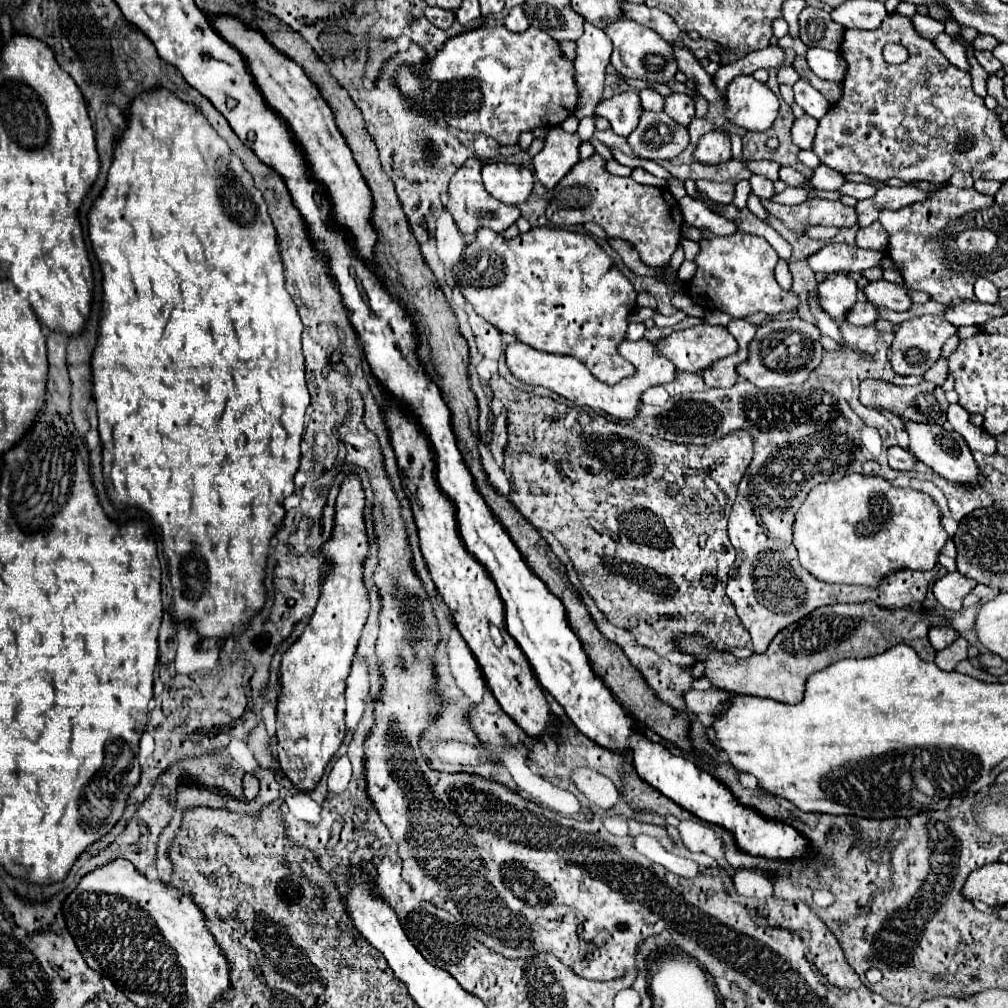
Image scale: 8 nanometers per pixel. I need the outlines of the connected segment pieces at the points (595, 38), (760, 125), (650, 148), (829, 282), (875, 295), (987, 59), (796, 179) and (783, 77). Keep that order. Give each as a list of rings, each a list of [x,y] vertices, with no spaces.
[[[584,24],[584,34],[576,40],[576,88],[578,88],[578,104],[574,116],[578,120],[586,116],[594,116],[596,106],[602,100],[604,88],[604,72],[610,62],[612,42],[604,34],[602,28],[592,24]]]
[[[752,76],[734,78],[724,102],[724,118],[746,132],[766,132],[778,116],[778,98]]]
[[[644,112],[638,128],[628,136],[628,144],[640,158],[672,160],[690,142],[688,128],[668,118],[664,112]]]
[[[834,272],[818,284],[818,302],[822,310],[836,320],[844,320],[846,308],[856,304],[856,294],[858,284],[846,272]]]
[[[886,280],[870,282],[866,288],[862,288],[862,292],[864,292],[866,300],[870,304],[874,304],[876,308],[888,308],[888,310],[904,312],[912,306],[906,288],[900,284],[890,284]]]
[[[974,50],[974,56],[976,56],[976,60],[980,62],[980,66],[982,66],[988,74],[994,74],[996,70],[1002,68],[1000,62],[994,58],[994,54],[988,52],[988,50]]]
[[[780,168],[780,180],[792,188],[800,188],[806,182],[806,178],[800,172],[796,172],[794,168]]]
[[[780,66],[778,68],[778,82],[780,84],[794,84],[798,80],[798,72],[792,66]]]

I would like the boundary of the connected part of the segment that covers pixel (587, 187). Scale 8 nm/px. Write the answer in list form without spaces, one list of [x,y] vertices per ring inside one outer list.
[[[592,154],[580,160],[564,180],[552,190],[552,200],[546,208],[546,216],[556,226],[576,226],[586,222],[600,224],[610,238],[620,238],[640,254],[640,260],[650,266],[668,266],[674,250],[680,242],[682,212],[678,202],[666,188],[644,186],[632,178],[612,176],[604,168],[604,158]]]

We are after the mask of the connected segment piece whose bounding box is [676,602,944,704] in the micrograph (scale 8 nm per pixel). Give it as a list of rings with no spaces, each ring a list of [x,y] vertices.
[[[872,602],[868,604],[834,604],[822,606],[796,622],[796,626],[784,628],[768,646],[766,652],[754,654],[750,658],[736,658],[728,650],[720,650],[712,640],[702,634],[678,634],[676,648],[684,654],[696,656],[696,662],[704,664],[704,678],[712,682],[714,688],[726,690],[732,694],[772,698],[776,702],[796,704],[804,696],[804,682],[810,674],[824,670],[826,666],[856,656],[878,656],[892,646],[906,644],[916,650],[916,654],[932,662],[934,648],[928,642],[928,628],[932,624],[944,624],[940,618],[930,614],[918,614],[918,610],[884,610]]]

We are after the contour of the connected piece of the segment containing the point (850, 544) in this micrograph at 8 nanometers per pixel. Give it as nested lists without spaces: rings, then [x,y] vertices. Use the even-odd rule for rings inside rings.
[[[848,474],[842,480],[832,480],[814,486],[794,520],[794,546],[798,550],[798,562],[814,578],[822,582],[838,584],[864,584],[876,586],[880,578],[898,570],[932,570],[938,562],[938,554],[948,540],[946,530],[940,524],[940,512],[928,494],[912,488],[896,488],[880,476]]]

